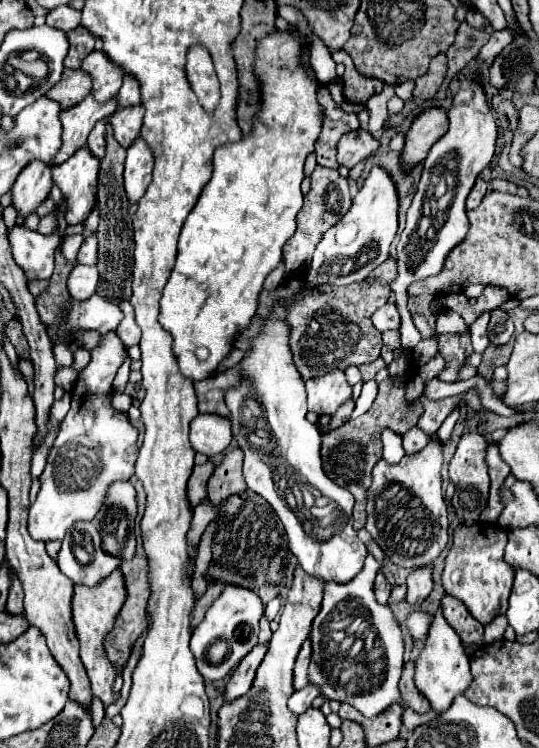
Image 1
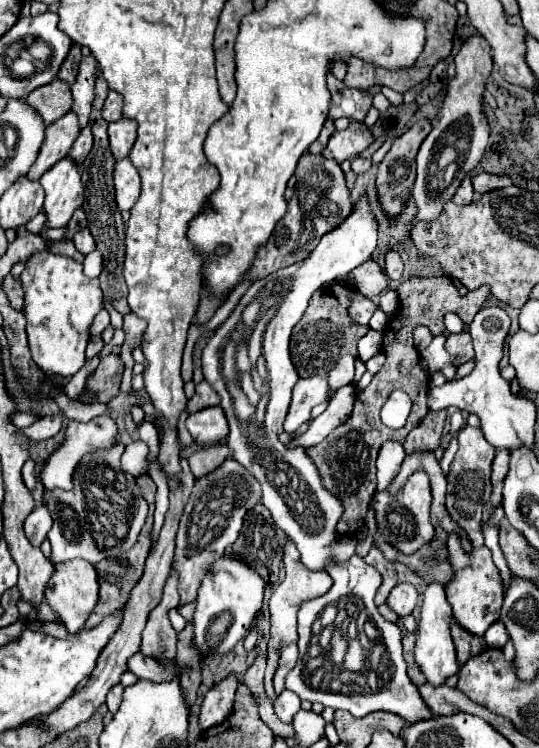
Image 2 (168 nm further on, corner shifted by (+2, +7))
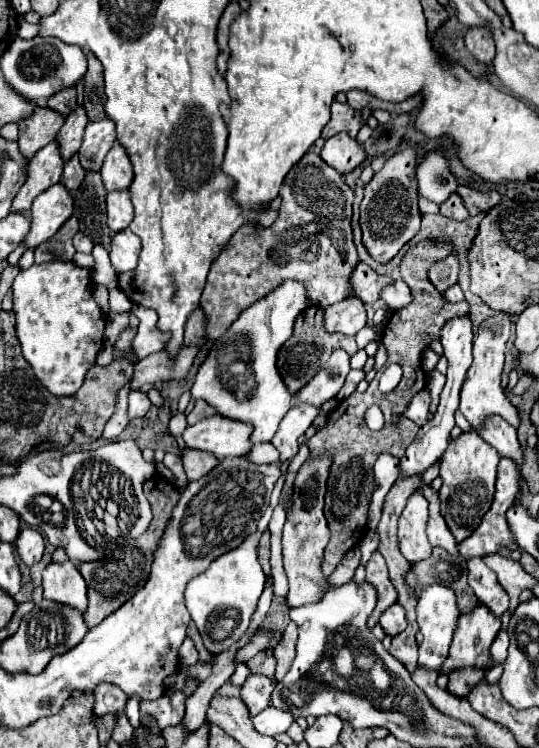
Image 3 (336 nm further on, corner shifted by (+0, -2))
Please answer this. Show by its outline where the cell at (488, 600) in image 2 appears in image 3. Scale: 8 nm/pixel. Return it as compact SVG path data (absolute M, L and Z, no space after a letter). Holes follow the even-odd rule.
M476 604L476 608L470 612L462 612L450 644L450 656L446 660L446 666L442 666L442 672L448 674L450 670L464 666L490 668L488 650L500 626L500 618L484 604Z

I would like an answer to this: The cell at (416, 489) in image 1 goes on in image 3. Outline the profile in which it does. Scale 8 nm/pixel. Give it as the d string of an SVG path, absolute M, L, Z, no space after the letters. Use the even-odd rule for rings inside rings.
M414 492L408 498L408 504L398 522L398 542L400 552L410 564L426 560L430 556L432 546L426 536L426 520L428 520L428 504L422 492Z

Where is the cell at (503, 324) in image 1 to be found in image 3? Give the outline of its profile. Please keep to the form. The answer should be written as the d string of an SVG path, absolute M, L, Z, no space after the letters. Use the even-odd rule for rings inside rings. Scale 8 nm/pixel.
M498 312L480 324L478 336L474 338L474 362L470 366L470 372L468 372L466 382L462 386L462 392L460 392L460 412L474 428L482 428L492 416L504 418L514 428L520 426L518 408L508 400L508 396L500 384L506 344L510 338L510 326L512 326L510 318L502 312Z

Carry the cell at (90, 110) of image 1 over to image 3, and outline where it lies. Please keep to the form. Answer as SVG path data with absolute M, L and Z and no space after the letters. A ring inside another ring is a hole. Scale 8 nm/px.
M52 140L36 156L32 156L30 166L28 166L28 178L26 178L24 186L20 188L20 192L16 194L12 210L18 210L18 212L30 210L32 200L40 192L44 192L52 184L60 182L64 160L58 150L60 150L60 144L56 140Z

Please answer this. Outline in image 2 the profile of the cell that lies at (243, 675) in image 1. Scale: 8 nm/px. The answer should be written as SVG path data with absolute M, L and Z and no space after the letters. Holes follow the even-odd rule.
M230 675L216 687L212 687L204 701L202 701L202 711L200 711L200 729L206 731L218 723L222 723L230 713L232 713L232 703L234 703L234 693L236 693L238 681Z

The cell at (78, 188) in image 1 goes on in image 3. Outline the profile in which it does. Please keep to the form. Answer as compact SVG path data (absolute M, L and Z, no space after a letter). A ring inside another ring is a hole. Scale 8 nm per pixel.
M62 182L38 194L30 210L32 226L30 234L24 238L26 246L36 248L42 242L50 240L60 230L60 226L72 216L72 212L74 212L74 198L68 192L68 188L62 186Z

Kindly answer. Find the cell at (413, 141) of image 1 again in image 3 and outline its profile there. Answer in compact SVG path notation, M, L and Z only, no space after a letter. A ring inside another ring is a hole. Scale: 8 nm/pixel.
M404 148L388 158L384 168L374 174L370 184L366 184L364 200L360 204L360 226L364 234L364 246L368 248L370 256L380 262L392 260L398 250L420 230L416 166L416 148Z

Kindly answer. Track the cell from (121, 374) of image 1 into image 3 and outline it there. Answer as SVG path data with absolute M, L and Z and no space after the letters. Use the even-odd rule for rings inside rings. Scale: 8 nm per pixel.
M74 262L34 264L16 276L12 292L16 334L26 362L54 396L74 394L82 386L86 372L96 364L106 324L106 316L92 298L90 270Z

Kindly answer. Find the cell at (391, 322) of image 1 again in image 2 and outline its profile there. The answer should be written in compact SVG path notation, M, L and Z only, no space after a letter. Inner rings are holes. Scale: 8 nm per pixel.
M354 295L354 299L352 299L352 303L350 303L350 307L348 307L348 313L352 315L352 321L354 323L360 323L360 325L368 325L368 321L370 321L370 317L372 317L372 313L376 311L378 307L370 301L370 299L366 299L364 295Z

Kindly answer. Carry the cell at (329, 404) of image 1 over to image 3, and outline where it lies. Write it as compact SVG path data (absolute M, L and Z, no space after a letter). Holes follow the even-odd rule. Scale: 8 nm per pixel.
M298 404L290 408L290 412L280 422L280 428L272 440L272 444L280 452L280 462L296 456L298 440L302 440L304 432L310 428L316 414L318 414L318 408L314 404Z

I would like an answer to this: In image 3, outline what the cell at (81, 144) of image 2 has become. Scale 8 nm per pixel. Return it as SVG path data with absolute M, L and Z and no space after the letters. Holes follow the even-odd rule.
M74 154L74 156L64 164L62 184L64 184L70 192L74 192L74 190L78 190L78 186L82 184L82 180L84 180L84 168L82 168L82 164L80 164L80 160L78 160L78 154Z

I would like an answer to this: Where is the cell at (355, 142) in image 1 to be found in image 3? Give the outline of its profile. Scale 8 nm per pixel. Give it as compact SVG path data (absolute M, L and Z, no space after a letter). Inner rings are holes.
M340 132L326 140L320 156L326 164L336 168L340 174L348 174L364 162L366 152L362 144L356 142L356 138L346 136L346 132Z

